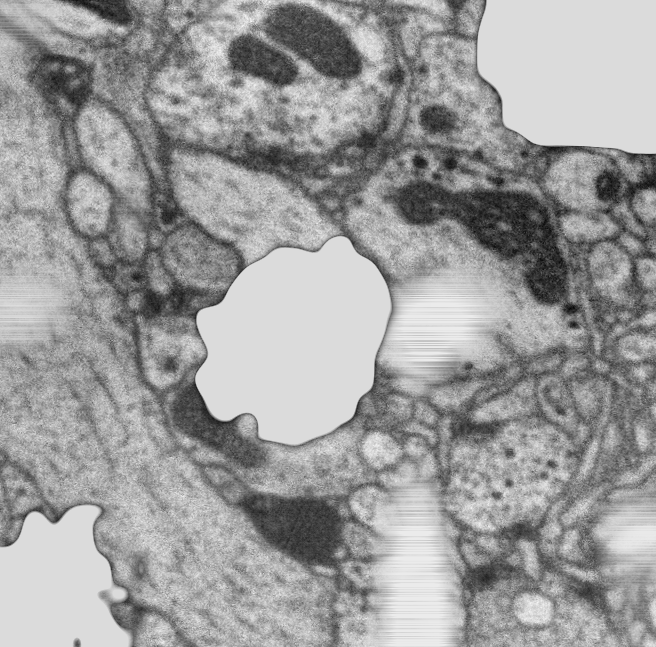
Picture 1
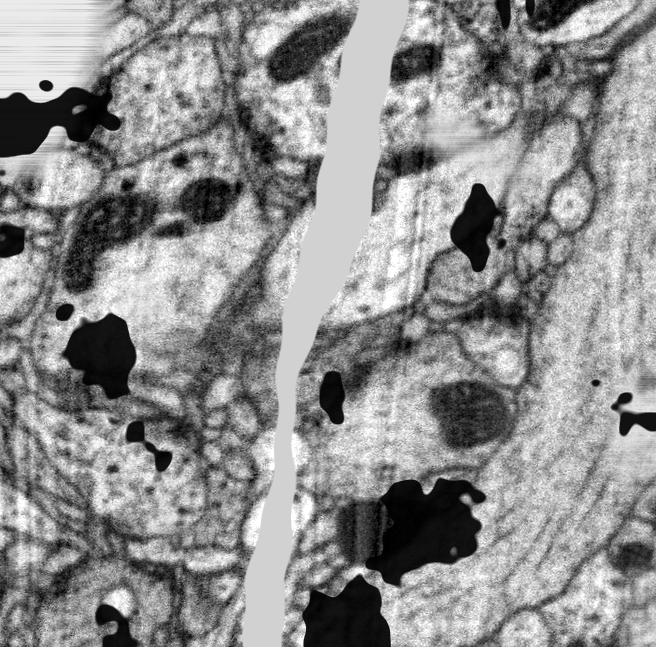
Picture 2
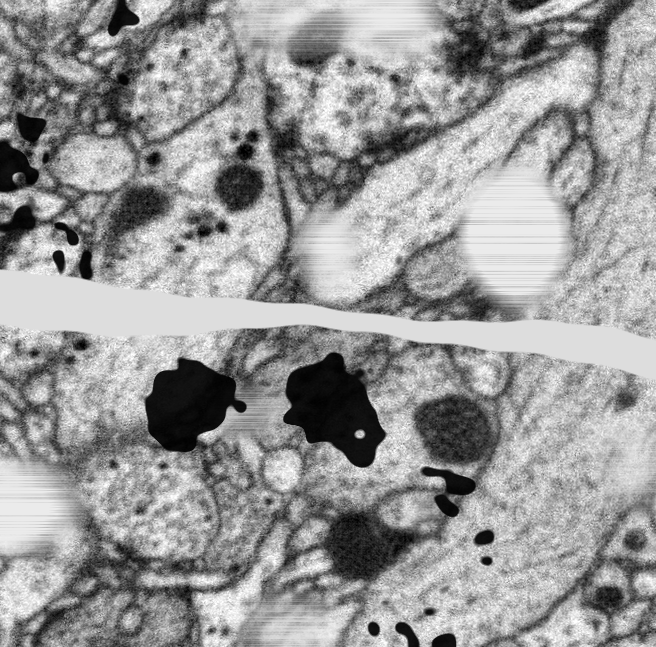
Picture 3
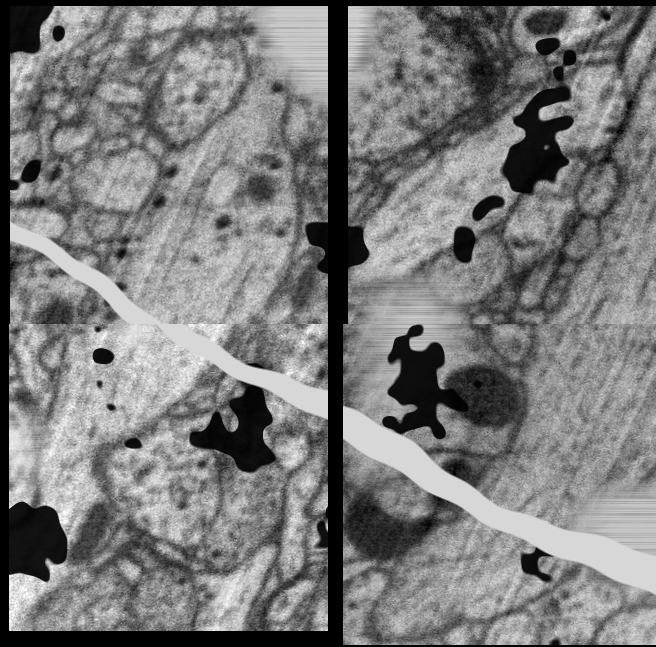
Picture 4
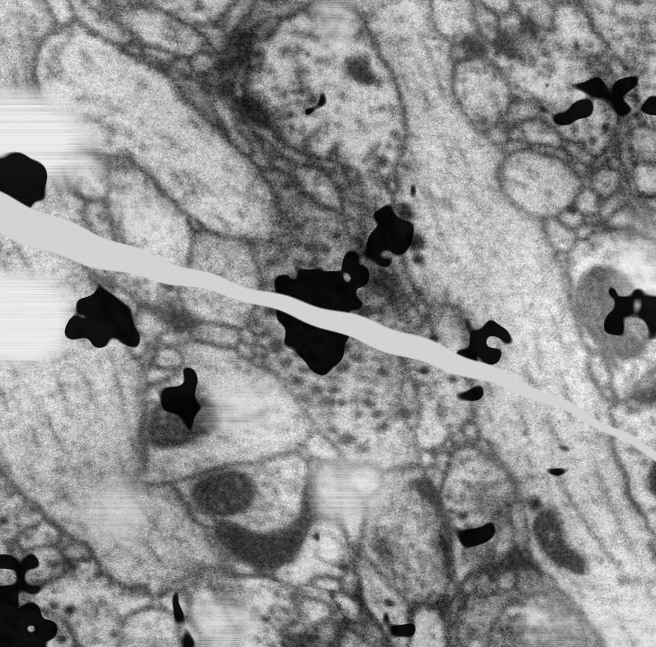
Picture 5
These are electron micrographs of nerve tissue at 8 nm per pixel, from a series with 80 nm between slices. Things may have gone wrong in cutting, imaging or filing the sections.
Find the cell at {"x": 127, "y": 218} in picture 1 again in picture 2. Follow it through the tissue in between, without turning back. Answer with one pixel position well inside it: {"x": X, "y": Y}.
{"x": 533, "y": 255}

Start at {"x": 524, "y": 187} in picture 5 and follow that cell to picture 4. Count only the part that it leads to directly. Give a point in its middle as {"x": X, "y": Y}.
{"x": 124, "y": 182}

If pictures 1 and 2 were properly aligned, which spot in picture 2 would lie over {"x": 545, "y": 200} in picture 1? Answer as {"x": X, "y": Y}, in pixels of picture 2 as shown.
{"x": 87, "y": 197}

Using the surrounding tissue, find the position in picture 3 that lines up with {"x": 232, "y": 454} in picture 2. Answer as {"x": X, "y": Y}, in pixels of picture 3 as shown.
{"x": 239, "y": 472}

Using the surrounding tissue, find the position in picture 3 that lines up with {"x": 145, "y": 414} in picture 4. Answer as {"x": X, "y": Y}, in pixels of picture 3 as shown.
{"x": 138, "y": 448}

